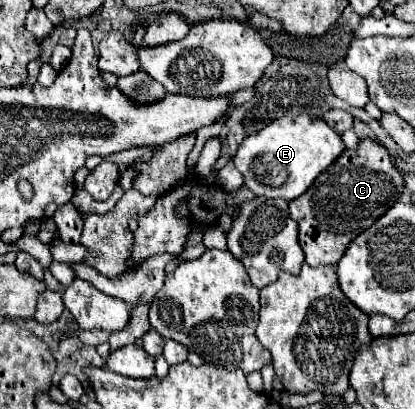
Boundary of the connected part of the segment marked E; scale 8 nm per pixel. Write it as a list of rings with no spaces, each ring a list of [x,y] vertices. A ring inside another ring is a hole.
[[[299,114],[273,120],[263,130],[249,134],[241,142],[233,162],[245,178],[245,186],[253,190],[253,194],[267,198],[279,196],[291,202],[301,196],[343,150],[345,144],[341,136],[333,132],[323,118]]]

